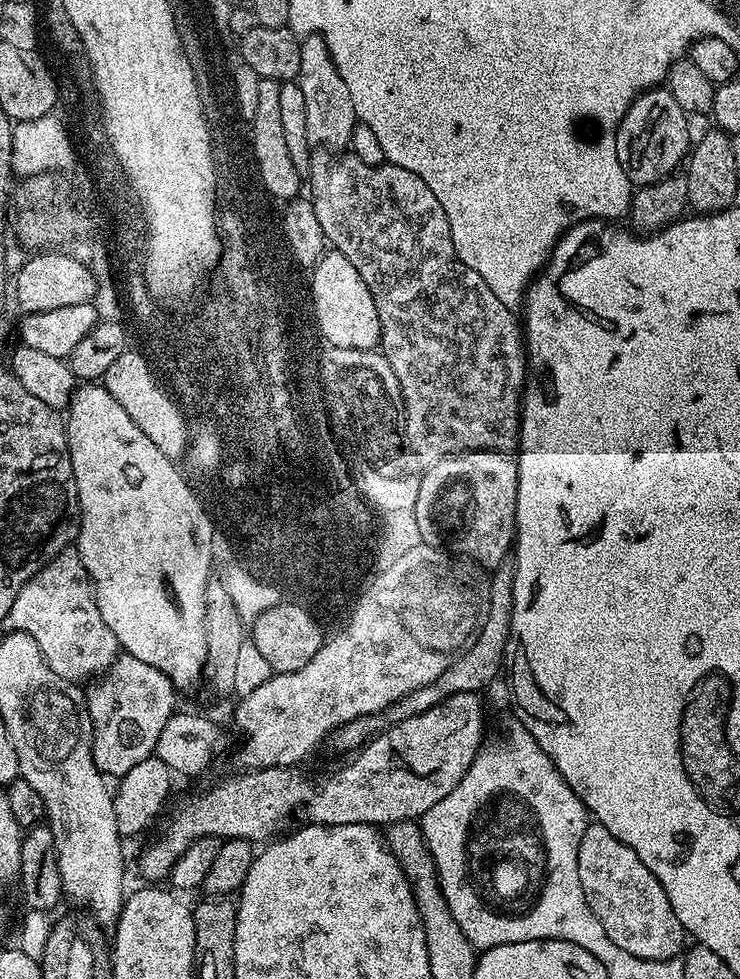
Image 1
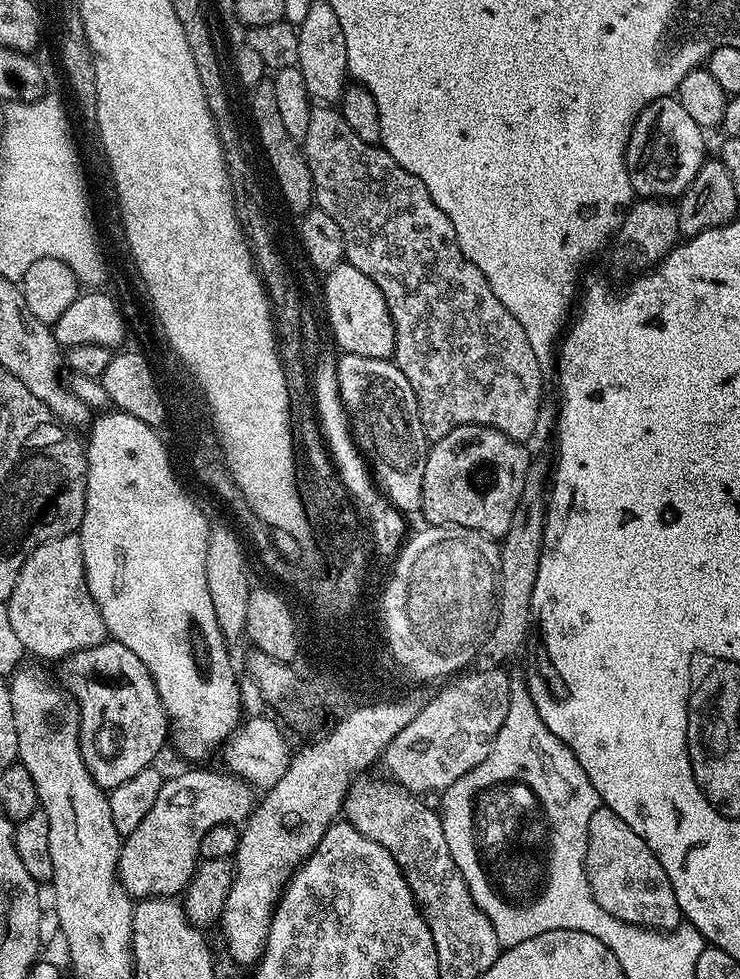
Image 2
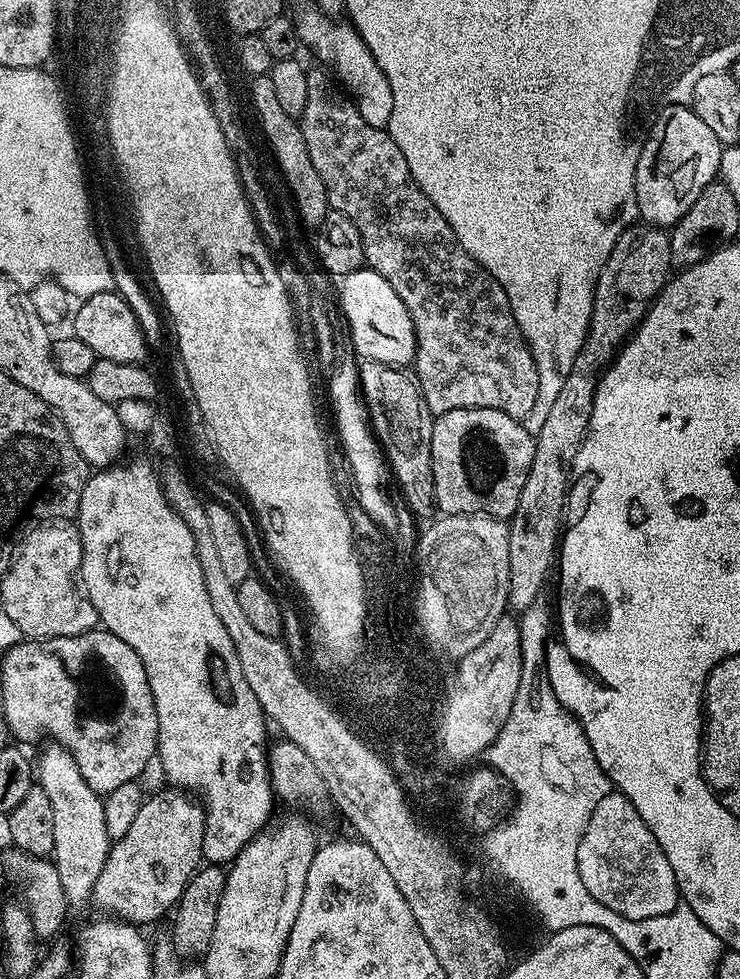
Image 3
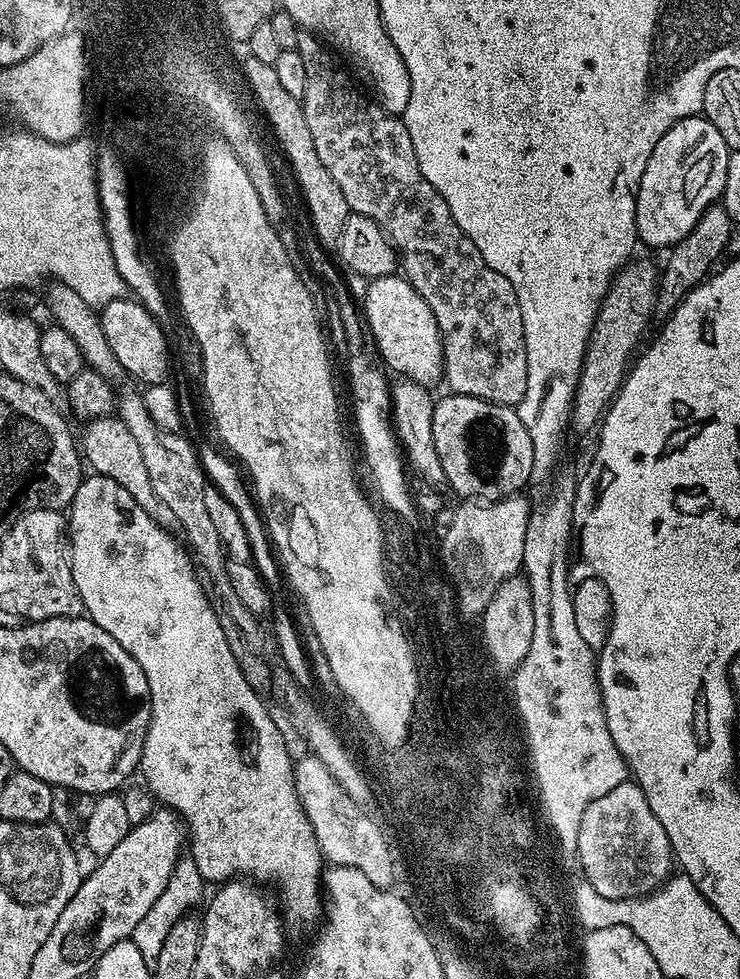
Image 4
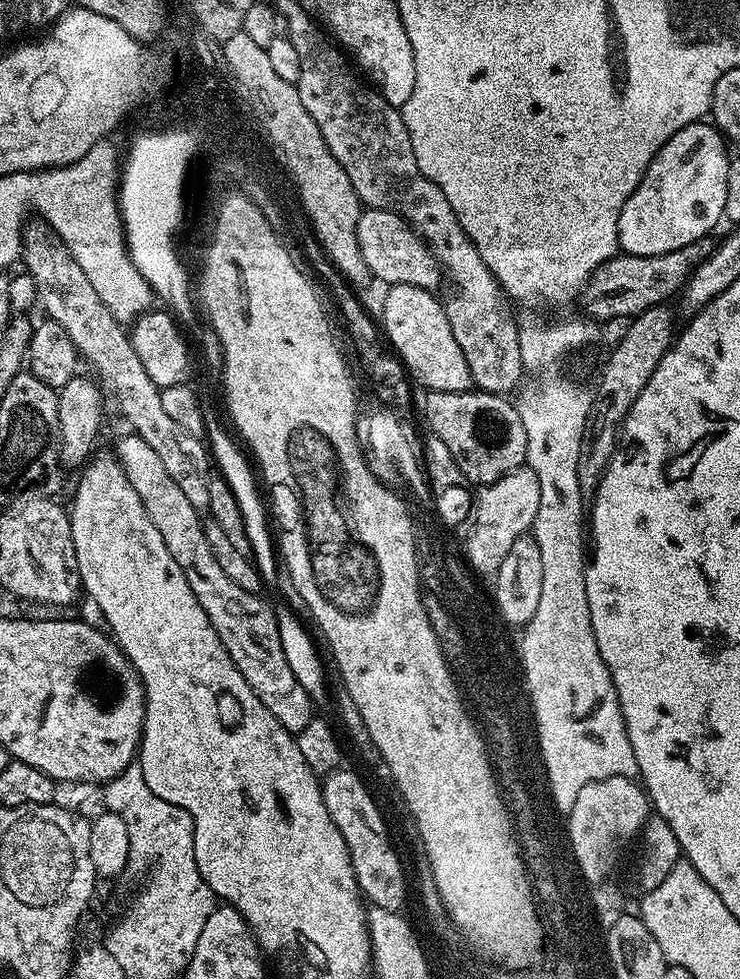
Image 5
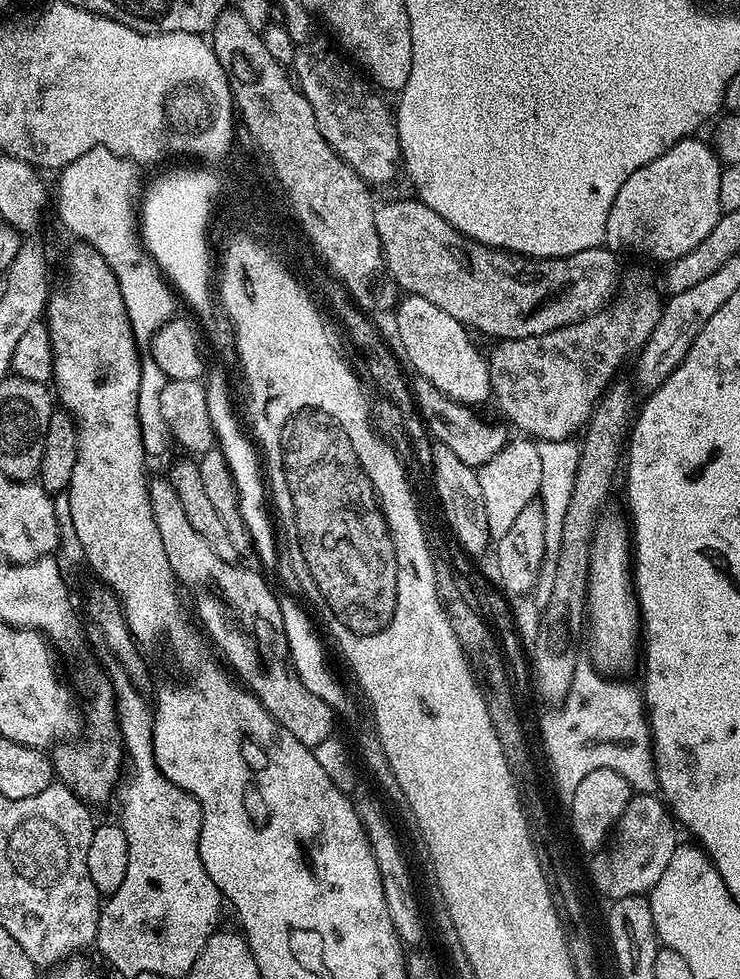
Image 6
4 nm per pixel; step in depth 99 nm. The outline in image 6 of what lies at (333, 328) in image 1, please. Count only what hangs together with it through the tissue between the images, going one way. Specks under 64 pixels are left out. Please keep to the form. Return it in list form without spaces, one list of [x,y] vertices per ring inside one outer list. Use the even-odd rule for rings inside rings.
[[[405,295],[397,303],[394,309],[396,315],[396,332],[400,335],[400,344],[404,347],[404,352],[408,355],[408,360],[412,363],[412,372],[418,376],[425,376],[442,394],[454,398],[459,404],[469,406],[480,406],[484,399],[492,396],[492,383],[490,382],[490,370],[485,353],[480,353],[476,349],[476,344],[471,340],[469,329],[458,323],[446,310],[438,310],[434,302],[430,302],[421,296]]]

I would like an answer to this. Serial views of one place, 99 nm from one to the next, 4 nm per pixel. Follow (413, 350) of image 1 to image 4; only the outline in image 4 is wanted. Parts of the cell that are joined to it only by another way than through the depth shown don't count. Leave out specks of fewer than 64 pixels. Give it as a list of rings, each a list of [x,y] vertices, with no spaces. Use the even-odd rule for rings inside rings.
[[[300,30],[295,51],[306,69],[306,90],[302,103],[306,127],[314,137],[314,150],[318,150],[318,158],[322,158],[322,166],[326,166],[330,178],[338,182],[338,190],[342,190],[349,209],[372,219],[388,237],[398,253],[398,264],[404,279],[414,286],[414,290],[418,290],[426,306],[430,306],[440,331],[444,351],[442,380],[445,385],[448,383],[447,391],[495,404],[520,404],[526,394],[526,338],[522,326],[522,306],[518,306],[518,298],[510,282],[506,282],[506,278],[502,278],[502,274],[498,274],[498,270],[491,268],[486,258],[482,258],[478,246],[474,246],[458,222],[454,222],[454,214],[450,214],[446,198],[442,198],[442,194],[426,182],[418,166],[418,154],[414,154],[414,142],[410,142],[403,119],[387,112],[375,99],[367,100],[340,69],[341,61],[325,47],[319,36]]]

